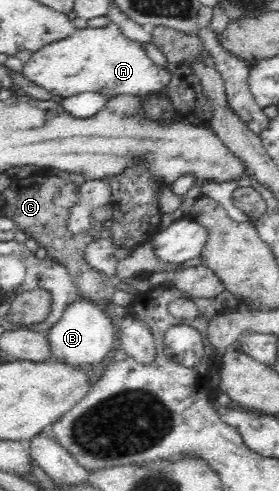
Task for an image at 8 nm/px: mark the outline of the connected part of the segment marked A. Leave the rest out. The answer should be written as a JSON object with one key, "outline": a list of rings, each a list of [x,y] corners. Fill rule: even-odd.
{"outline":[[[108,21],[102,28],[76,29],[64,40],[46,44],[38,52],[33,52],[30,59],[23,64],[22,76],[28,81],[46,88],[52,95],[63,98],[82,94],[82,92],[96,92],[108,98],[121,94],[141,98],[151,92],[163,90],[172,79],[172,74],[168,70],[160,68],[148,57],[142,44],[142,42],[126,37],[113,21]]]}

